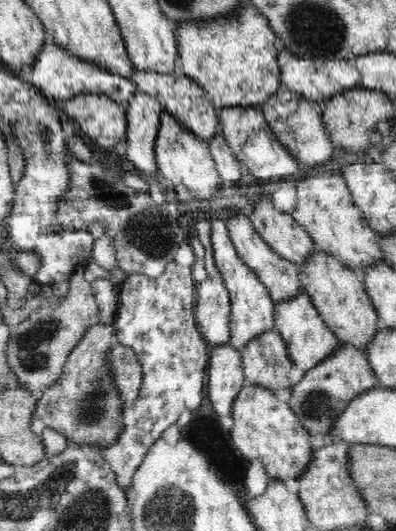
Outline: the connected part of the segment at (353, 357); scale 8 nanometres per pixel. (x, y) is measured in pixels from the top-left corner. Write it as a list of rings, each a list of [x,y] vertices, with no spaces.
[[[342,342],[342,346],[332,356],[324,358],[318,366],[308,370],[303,378],[290,388],[291,396],[288,404],[304,428],[309,430],[310,436],[320,437],[320,442],[314,442],[314,444],[322,446],[334,439],[332,426],[334,426],[336,418],[346,410],[348,402],[352,402],[352,398],[358,394],[379,385],[380,379],[376,377],[372,365],[368,362],[366,350]]]

